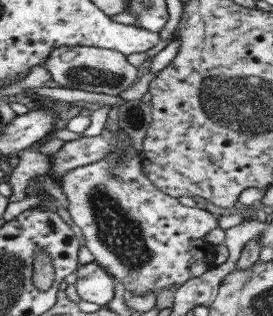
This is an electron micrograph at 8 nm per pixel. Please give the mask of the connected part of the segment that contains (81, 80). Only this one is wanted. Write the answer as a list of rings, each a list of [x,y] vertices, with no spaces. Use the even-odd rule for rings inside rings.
[[[63,46],[56,49],[43,65],[52,74],[52,79],[62,87],[83,89],[107,95],[119,95],[139,79],[137,67],[129,64],[126,56],[115,50],[91,46]]]

